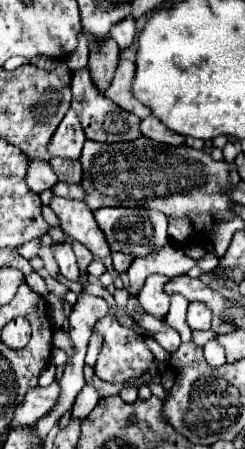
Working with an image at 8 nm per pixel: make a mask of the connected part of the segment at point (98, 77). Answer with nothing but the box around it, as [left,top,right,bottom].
[89,39,119,93]

